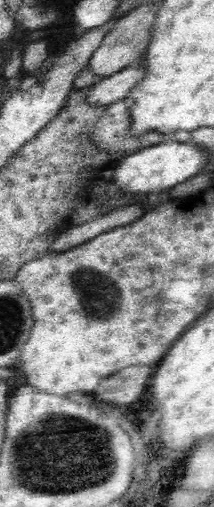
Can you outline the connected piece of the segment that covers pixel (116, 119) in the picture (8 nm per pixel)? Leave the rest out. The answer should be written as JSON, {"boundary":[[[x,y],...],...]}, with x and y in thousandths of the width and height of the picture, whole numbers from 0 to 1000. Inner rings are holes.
{"boundary":[[[579,193],[505,207],[425,258],[425,280],[509,300],[621,304],[654,294],[780,278],[780,266],[724,256],[659,266],[603,264],[612,233],[603,233],[603,213],[593,211],[621,203],[631,203],[621,193]]]}

